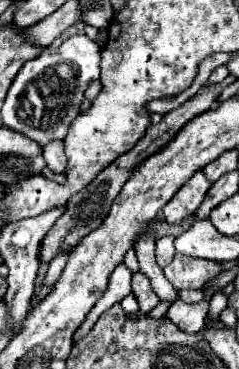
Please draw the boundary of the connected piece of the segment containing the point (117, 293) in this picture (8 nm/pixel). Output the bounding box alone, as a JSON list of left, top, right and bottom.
[72,263,132,341]

